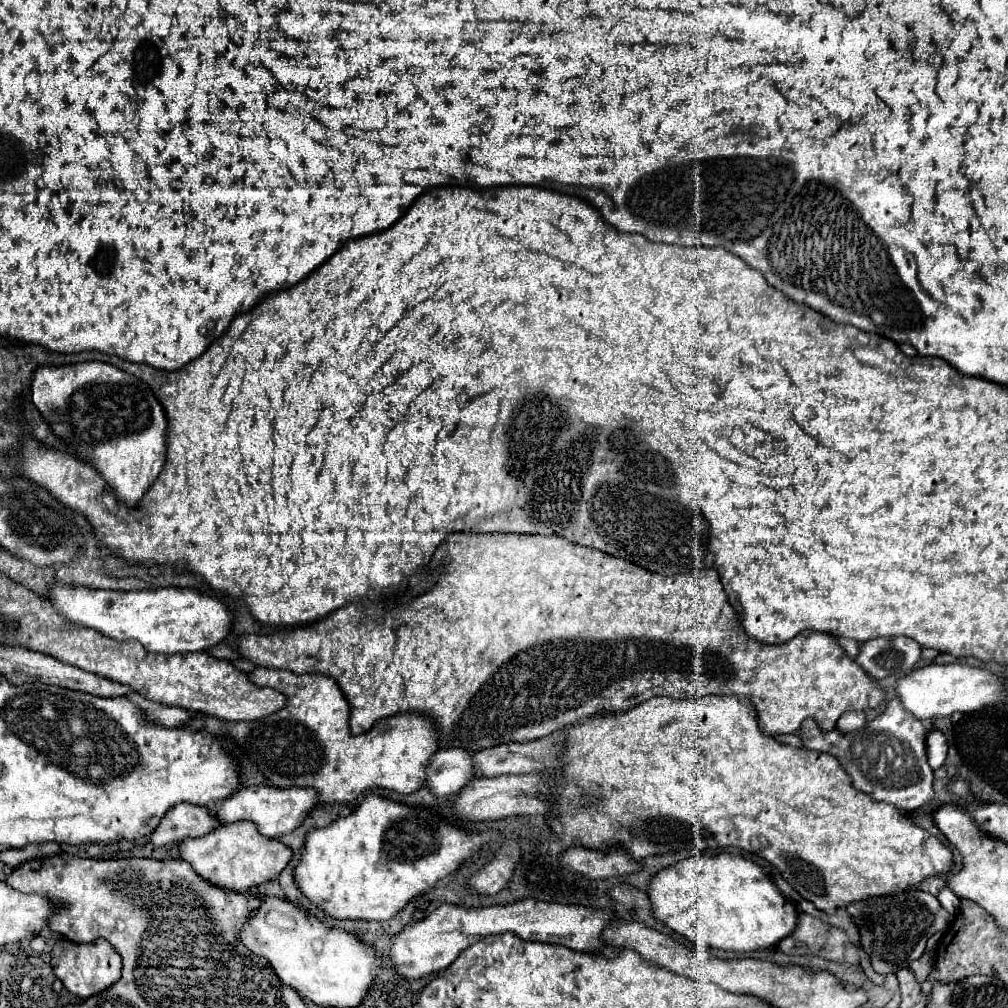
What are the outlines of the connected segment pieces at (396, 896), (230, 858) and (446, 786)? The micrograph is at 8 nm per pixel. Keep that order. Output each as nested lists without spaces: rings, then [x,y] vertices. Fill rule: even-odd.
[[[370,793],[348,817],[322,829],[310,829],[302,863],[296,867],[296,883],[314,905],[334,919],[388,921],[412,897],[430,891],[440,879],[472,859],[494,835],[496,831],[462,831],[450,819],[442,819],[438,809],[412,807]]]
[[[240,821],[220,825],[212,833],[196,839],[184,839],[180,843],[180,857],[188,861],[194,871],[204,879],[242,893],[258,887],[260,883],[276,879],[280,871],[290,863],[292,849],[280,839],[268,839],[264,835],[258,835],[258,827],[254,827],[254,823]]]
[[[462,747],[440,749],[426,771],[426,785],[436,795],[454,795],[458,793],[470,779],[476,779],[472,753]]]

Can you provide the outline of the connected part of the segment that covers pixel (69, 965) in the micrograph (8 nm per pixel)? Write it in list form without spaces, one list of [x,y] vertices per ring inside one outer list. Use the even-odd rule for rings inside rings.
[[[60,937],[52,947],[50,965],[54,975],[64,983],[64,987],[82,999],[108,989],[112,983],[120,979],[122,971],[122,959],[114,951],[114,947],[106,943],[106,939],[96,939],[94,943],[72,943]]]

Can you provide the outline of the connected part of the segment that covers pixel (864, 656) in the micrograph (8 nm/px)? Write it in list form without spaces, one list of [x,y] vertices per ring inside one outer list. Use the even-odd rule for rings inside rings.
[[[878,637],[860,645],[856,661],[874,679],[886,675],[908,675],[922,659],[922,645],[910,637]]]

